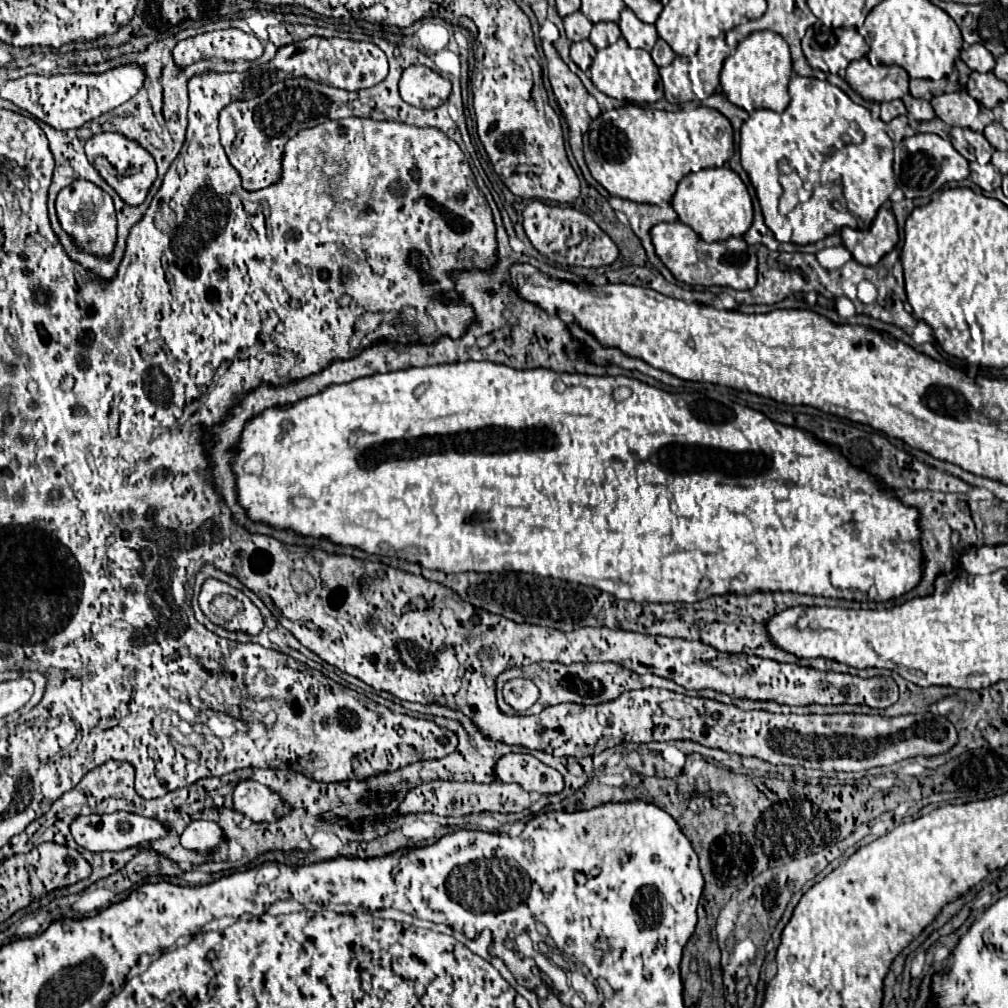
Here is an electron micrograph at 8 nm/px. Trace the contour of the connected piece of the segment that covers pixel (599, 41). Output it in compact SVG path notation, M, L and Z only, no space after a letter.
M597 22L591 30L589 42L595 48L605 48L605 46L617 42L619 36L621 36L621 32L619 32L619 26L615 22Z

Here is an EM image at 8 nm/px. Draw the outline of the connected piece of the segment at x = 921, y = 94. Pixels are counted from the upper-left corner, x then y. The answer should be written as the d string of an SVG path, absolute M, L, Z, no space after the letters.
M911 80L909 82L909 92L913 98L923 98L931 100L935 94L941 94L945 88L945 82L931 82L931 80Z

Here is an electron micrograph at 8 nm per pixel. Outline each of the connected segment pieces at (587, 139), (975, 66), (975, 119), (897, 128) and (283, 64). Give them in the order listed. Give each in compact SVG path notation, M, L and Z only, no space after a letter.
M627 104L599 114L583 136L591 176L611 194L631 202L671 202L677 184L691 172L723 166L733 156L729 120L705 106L675 112Z
M971 44L967 50L961 50L961 60L975 72L991 72L995 68L993 54L983 44Z
M967 92L941 94L931 100L931 106L935 114L949 126L983 132L983 128L993 122L993 114L975 102Z
M897 116L889 122L889 130L893 132L895 140L903 140L905 138L905 130L907 130L907 116Z
M309 36L301 42L281 46L275 52L273 60L265 64L265 68L277 74L305 76L321 84L344 90L361 90L361 88L371 88L385 78L382 74L387 74L387 56L373 42Z

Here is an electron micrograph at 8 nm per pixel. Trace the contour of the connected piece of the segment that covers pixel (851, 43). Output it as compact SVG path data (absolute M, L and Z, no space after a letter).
M827 26L809 28L801 40L801 47L813 69L839 76L845 76L849 62L863 58L870 49L855 28L837 28L833 34Z

